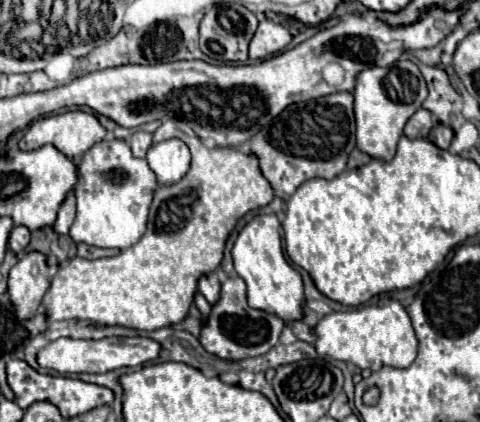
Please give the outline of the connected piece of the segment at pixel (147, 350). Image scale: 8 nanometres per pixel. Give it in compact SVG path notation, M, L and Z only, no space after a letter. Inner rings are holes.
M134 336L134 338L104 338L104 340L72 340L72 338L58 338L38 350L36 360L40 368L50 368L60 374L80 374L80 372L94 372L104 374L110 370L118 370L122 366L138 366L146 364L160 354L160 344L150 338Z

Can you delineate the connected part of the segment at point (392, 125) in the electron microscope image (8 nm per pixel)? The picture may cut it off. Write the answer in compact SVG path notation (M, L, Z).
M398 60L396 64L390 64L386 68L374 66L360 72L354 88L358 148L370 158L390 162L396 154L396 146L402 136L404 124L416 110L422 108L426 96L426 82L416 64L412 64L410 60Z

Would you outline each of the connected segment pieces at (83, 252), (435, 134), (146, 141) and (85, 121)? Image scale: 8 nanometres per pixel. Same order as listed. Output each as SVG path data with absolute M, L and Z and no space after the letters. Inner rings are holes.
M78 244L78 256L82 256L82 258L102 258L102 256L108 256L108 252L104 248Z
M444 124L434 126L434 128L432 128L432 132L428 134L428 140L430 140L430 142L434 142L438 148L444 148L444 150L448 150L448 146L450 146L452 138L454 138L454 132L452 132L448 126L444 126Z
M136 132L136 134L132 134L128 138L128 144L130 144L134 156L144 158L146 152L152 148L152 134L148 134L148 132Z
M72 110L72 112L64 112L64 114L56 114L56 116L46 116L46 118L38 118L36 122L32 122L24 134L24 138L20 140L20 150L38 150L44 144L52 144L56 146L60 152L64 152L68 158L72 160L80 160L92 146L100 144L106 140L106 130L102 128L102 124L88 112L82 110Z

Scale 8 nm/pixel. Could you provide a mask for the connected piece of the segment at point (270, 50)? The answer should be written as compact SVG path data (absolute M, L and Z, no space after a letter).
M262 20L250 42L250 60L260 60L270 54L276 54L286 48L290 40L292 36L284 26L274 24L270 20Z

